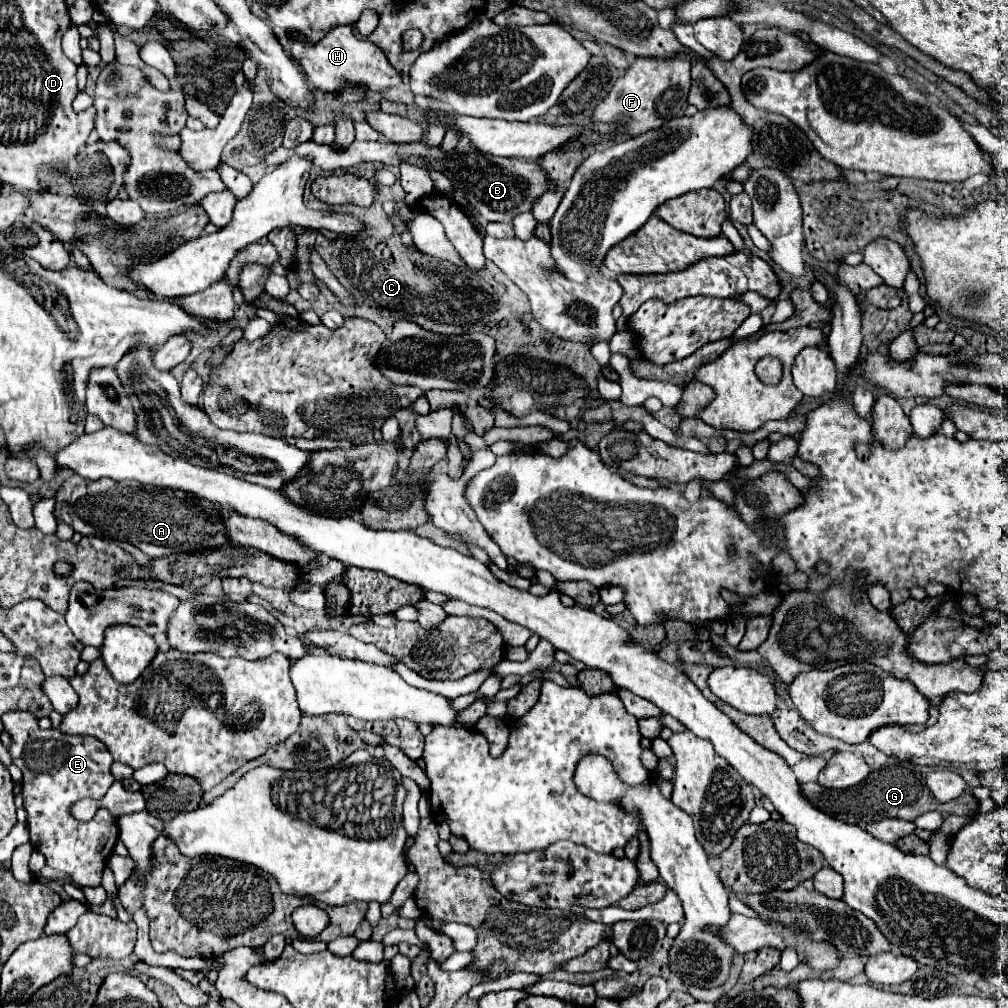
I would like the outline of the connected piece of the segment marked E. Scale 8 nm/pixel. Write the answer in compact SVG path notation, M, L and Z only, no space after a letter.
M8 711L2 715L2 723L10 733L12 741L16 743L16 749L10 749L12 761L24 775L22 799L24 809L28 813L28 831L32 847L46 857L48 867L66 873L78 887L98 887L102 871L110 859L110 851L114 851L114 845L118 841L118 819L108 809L100 807L92 821L76 821L70 815L70 805L82 797L102 799L106 791L112 787L116 779L110 773L110 765L114 763L110 751L96 737L70 737L58 729L44 731L38 727L38 719L28 711Z

